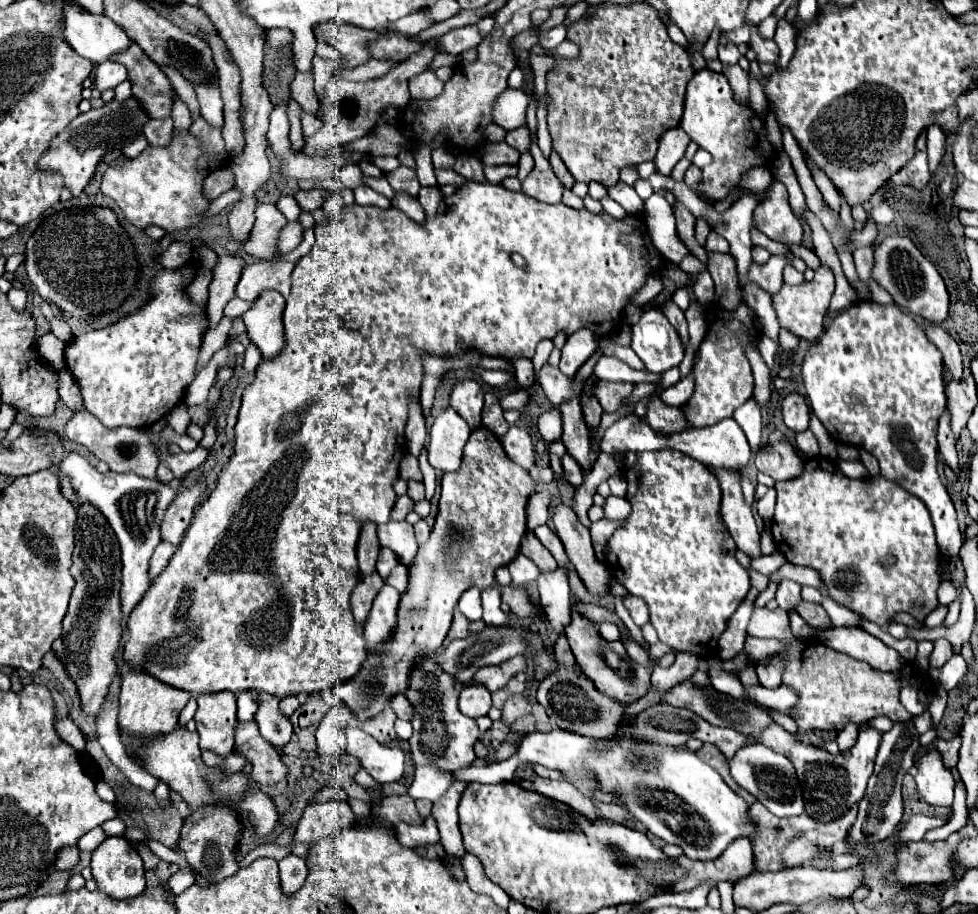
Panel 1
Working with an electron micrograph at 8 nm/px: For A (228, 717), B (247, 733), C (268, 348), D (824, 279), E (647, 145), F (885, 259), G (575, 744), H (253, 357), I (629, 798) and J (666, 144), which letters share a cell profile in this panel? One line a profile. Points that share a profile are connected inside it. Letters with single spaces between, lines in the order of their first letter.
A
B
C
D
E
F
G I
H
J

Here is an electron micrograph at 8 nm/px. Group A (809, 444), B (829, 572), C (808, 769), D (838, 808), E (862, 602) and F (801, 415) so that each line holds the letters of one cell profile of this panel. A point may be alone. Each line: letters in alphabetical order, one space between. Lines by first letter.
A
B E
C D
F

